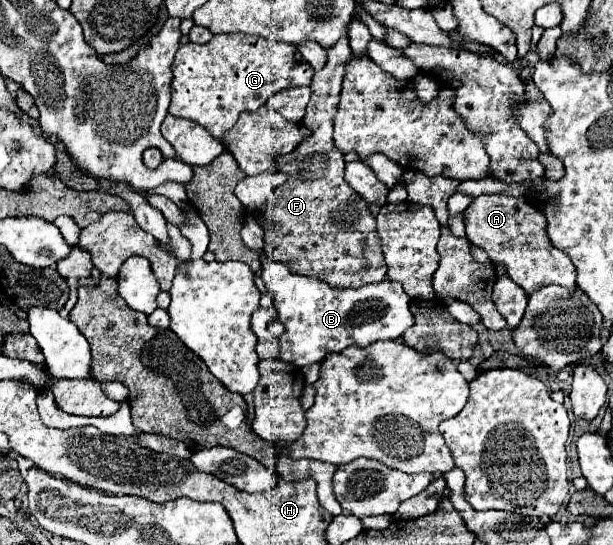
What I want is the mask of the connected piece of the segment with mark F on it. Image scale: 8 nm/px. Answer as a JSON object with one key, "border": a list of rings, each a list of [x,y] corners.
{"border":[[[347,37],[335,45],[335,49],[327,51],[327,63],[321,71],[313,75],[311,81],[311,101],[307,105],[307,113],[301,121],[301,127],[309,131],[309,137],[303,137],[303,141],[287,155],[277,159],[277,171],[287,175],[287,181],[275,189],[271,195],[271,201],[263,205],[263,209],[255,211],[255,221],[263,227],[265,231],[265,251],[269,257],[279,259],[287,263],[287,267],[299,275],[309,275],[315,279],[321,279],[329,283],[331,287],[347,289],[347,287],[363,287],[369,283],[377,283],[385,279],[387,267],[383,261],[381,253],[381,241],[377,235],[375,227],[375,217],[369,211],[367,201],[363,201],[343,179],[345,171],[345,161],[343,153],[335,147],[333,143],[333,121],[339,105],[339,93],[341,93],[341,83],[345,77],[345,65],[347,59],[351,59],[351,47]]]}

